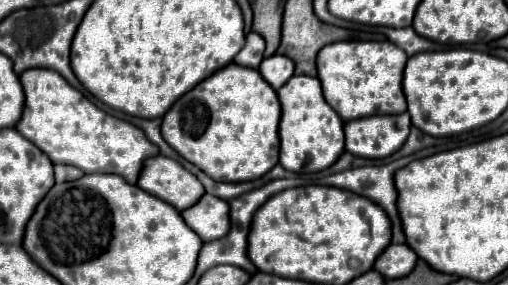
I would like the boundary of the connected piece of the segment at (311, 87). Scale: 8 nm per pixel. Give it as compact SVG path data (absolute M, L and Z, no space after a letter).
M295 75L277 91L277 95L283 107L279 125L279 137L281 137L279 163L287 171L295 173L317 173L331 167L345 151L343 121L335 111L331 111L331 107L327 107L319 79L307 75Z

